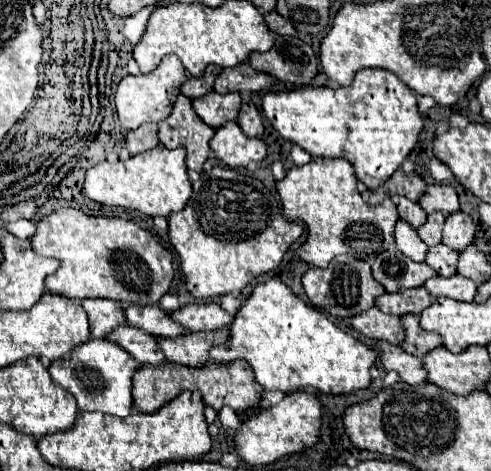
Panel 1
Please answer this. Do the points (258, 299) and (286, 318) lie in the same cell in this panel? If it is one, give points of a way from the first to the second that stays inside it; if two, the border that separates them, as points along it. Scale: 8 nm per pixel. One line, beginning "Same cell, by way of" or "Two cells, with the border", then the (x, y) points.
Same cell, by way of (272, 312)

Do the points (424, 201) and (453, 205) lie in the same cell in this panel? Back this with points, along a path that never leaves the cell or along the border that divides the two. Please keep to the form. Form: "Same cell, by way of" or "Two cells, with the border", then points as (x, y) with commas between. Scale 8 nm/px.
Same cell, by way of (438, 203)

